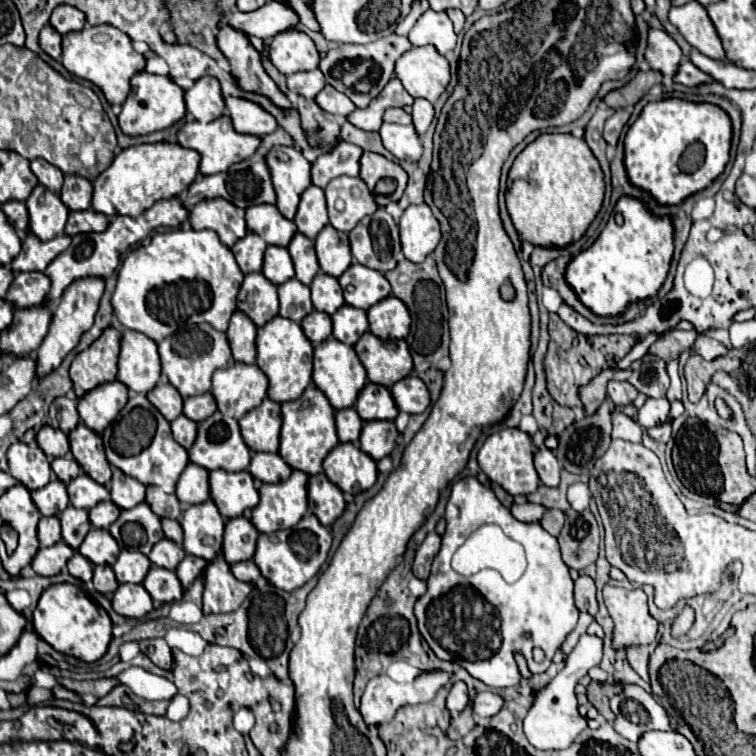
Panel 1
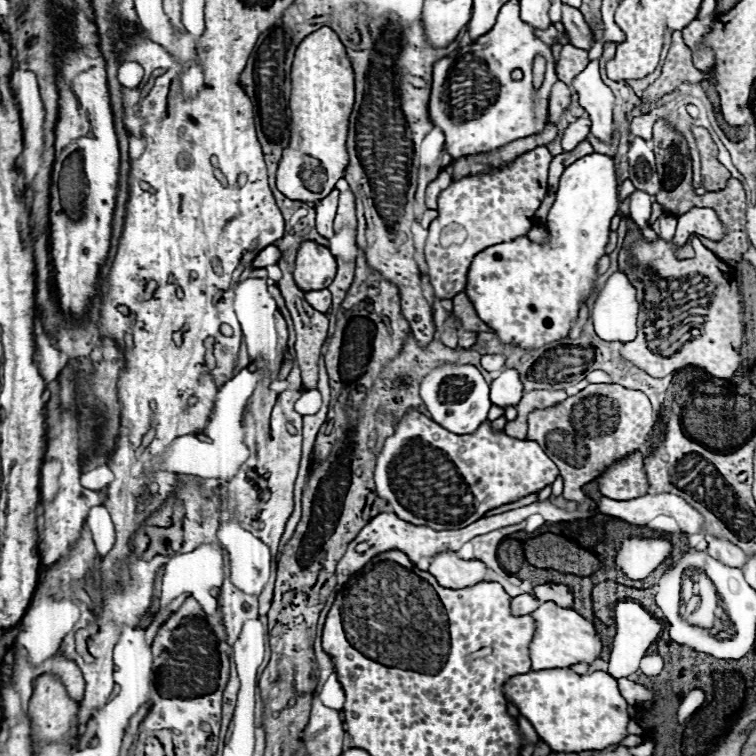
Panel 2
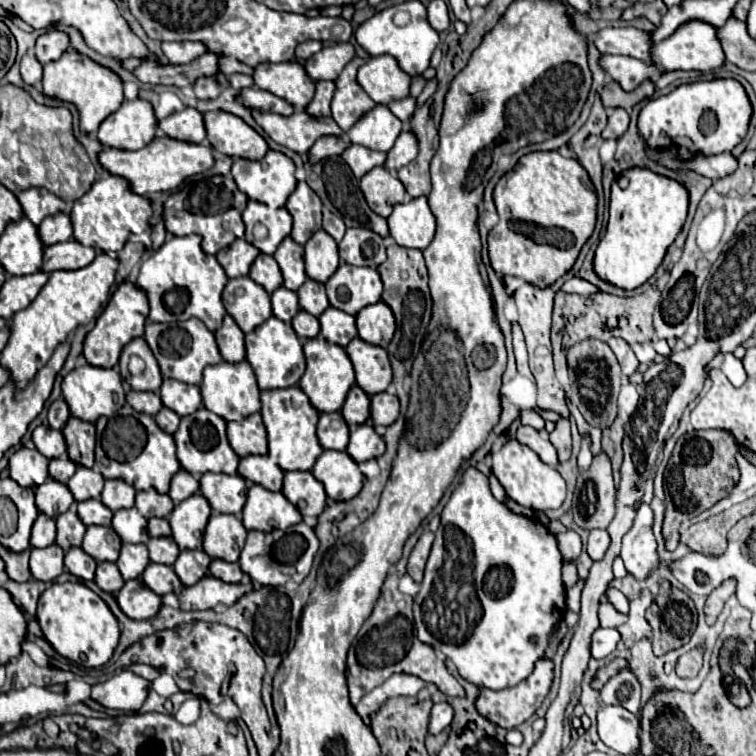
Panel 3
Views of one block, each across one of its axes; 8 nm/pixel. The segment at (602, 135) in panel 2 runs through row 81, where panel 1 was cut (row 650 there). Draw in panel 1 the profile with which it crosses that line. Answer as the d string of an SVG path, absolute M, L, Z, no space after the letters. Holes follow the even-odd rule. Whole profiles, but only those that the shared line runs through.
M584 634L580 642L576 644L576 648L572 650L572 656L566 658L566 666L544 688L534 692L534 704L524 718L524 734L536 748L540 750L566 748L588 726L586 718L580 716L578 712L578 700L576 700L574 686L578 684L582 676L586 676L586 672L592 666L598 666L600 660L602 660L602 638Z

